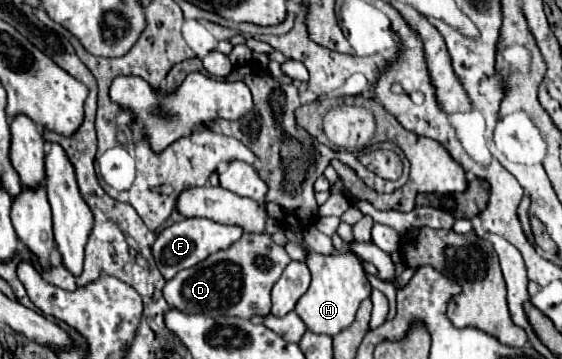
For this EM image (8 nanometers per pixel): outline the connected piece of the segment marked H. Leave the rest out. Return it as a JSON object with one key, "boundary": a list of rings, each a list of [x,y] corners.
{"boundary":[[[310,253],[306,265],[312,273],[312,283],[308,291],[298,299],[294,311],[300,315],[308,331],[334,337],[354,321],[360,301],[370,297],[372,287],[364,277],[362,263],[350,253],[340,253],[340,255]]]}

